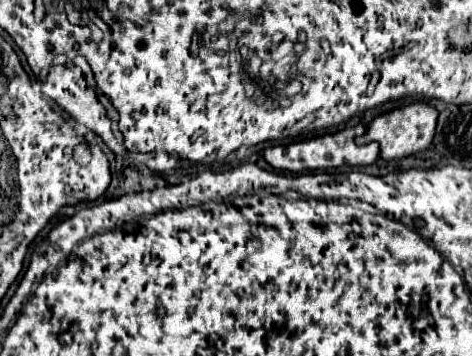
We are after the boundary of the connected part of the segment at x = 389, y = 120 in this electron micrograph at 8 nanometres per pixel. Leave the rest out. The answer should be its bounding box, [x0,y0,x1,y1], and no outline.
[365,102,437,160]

